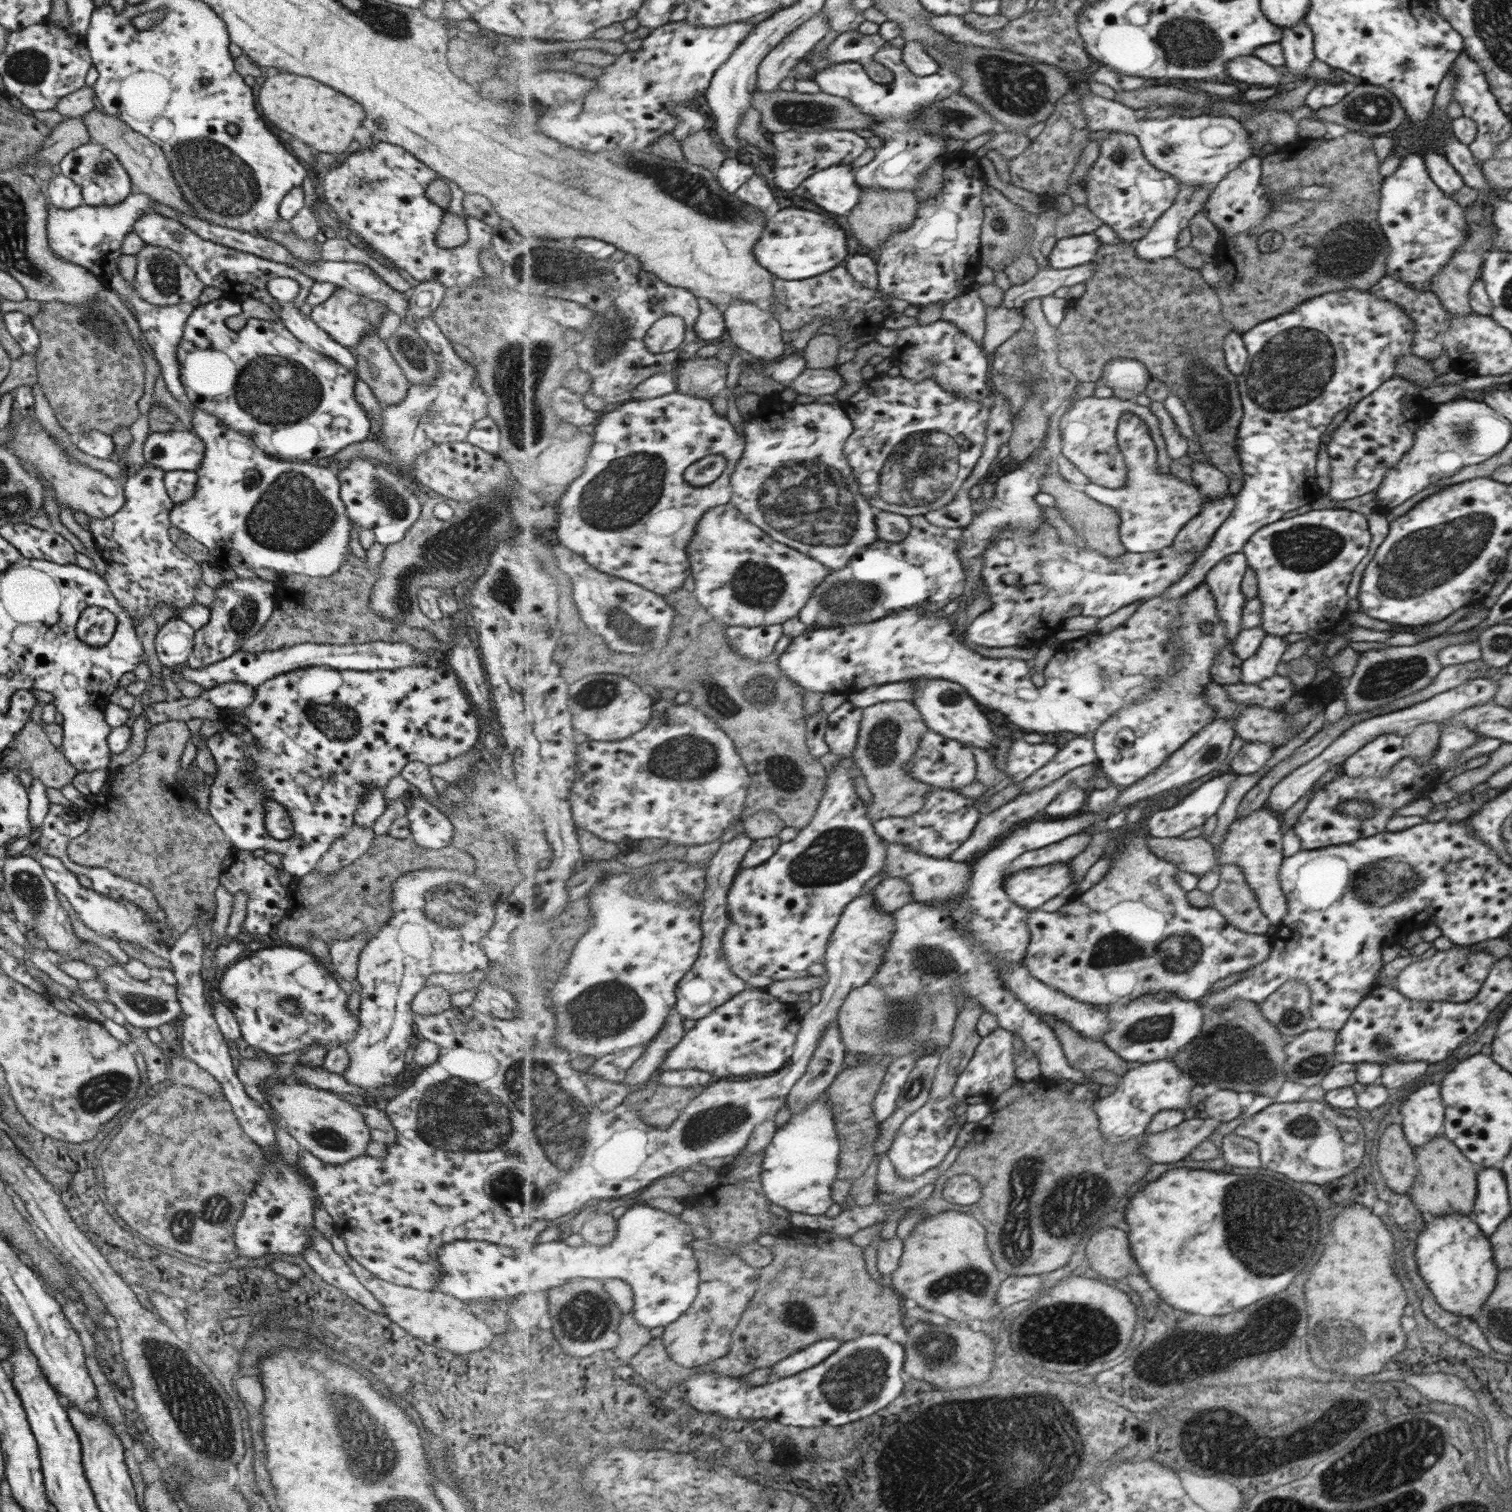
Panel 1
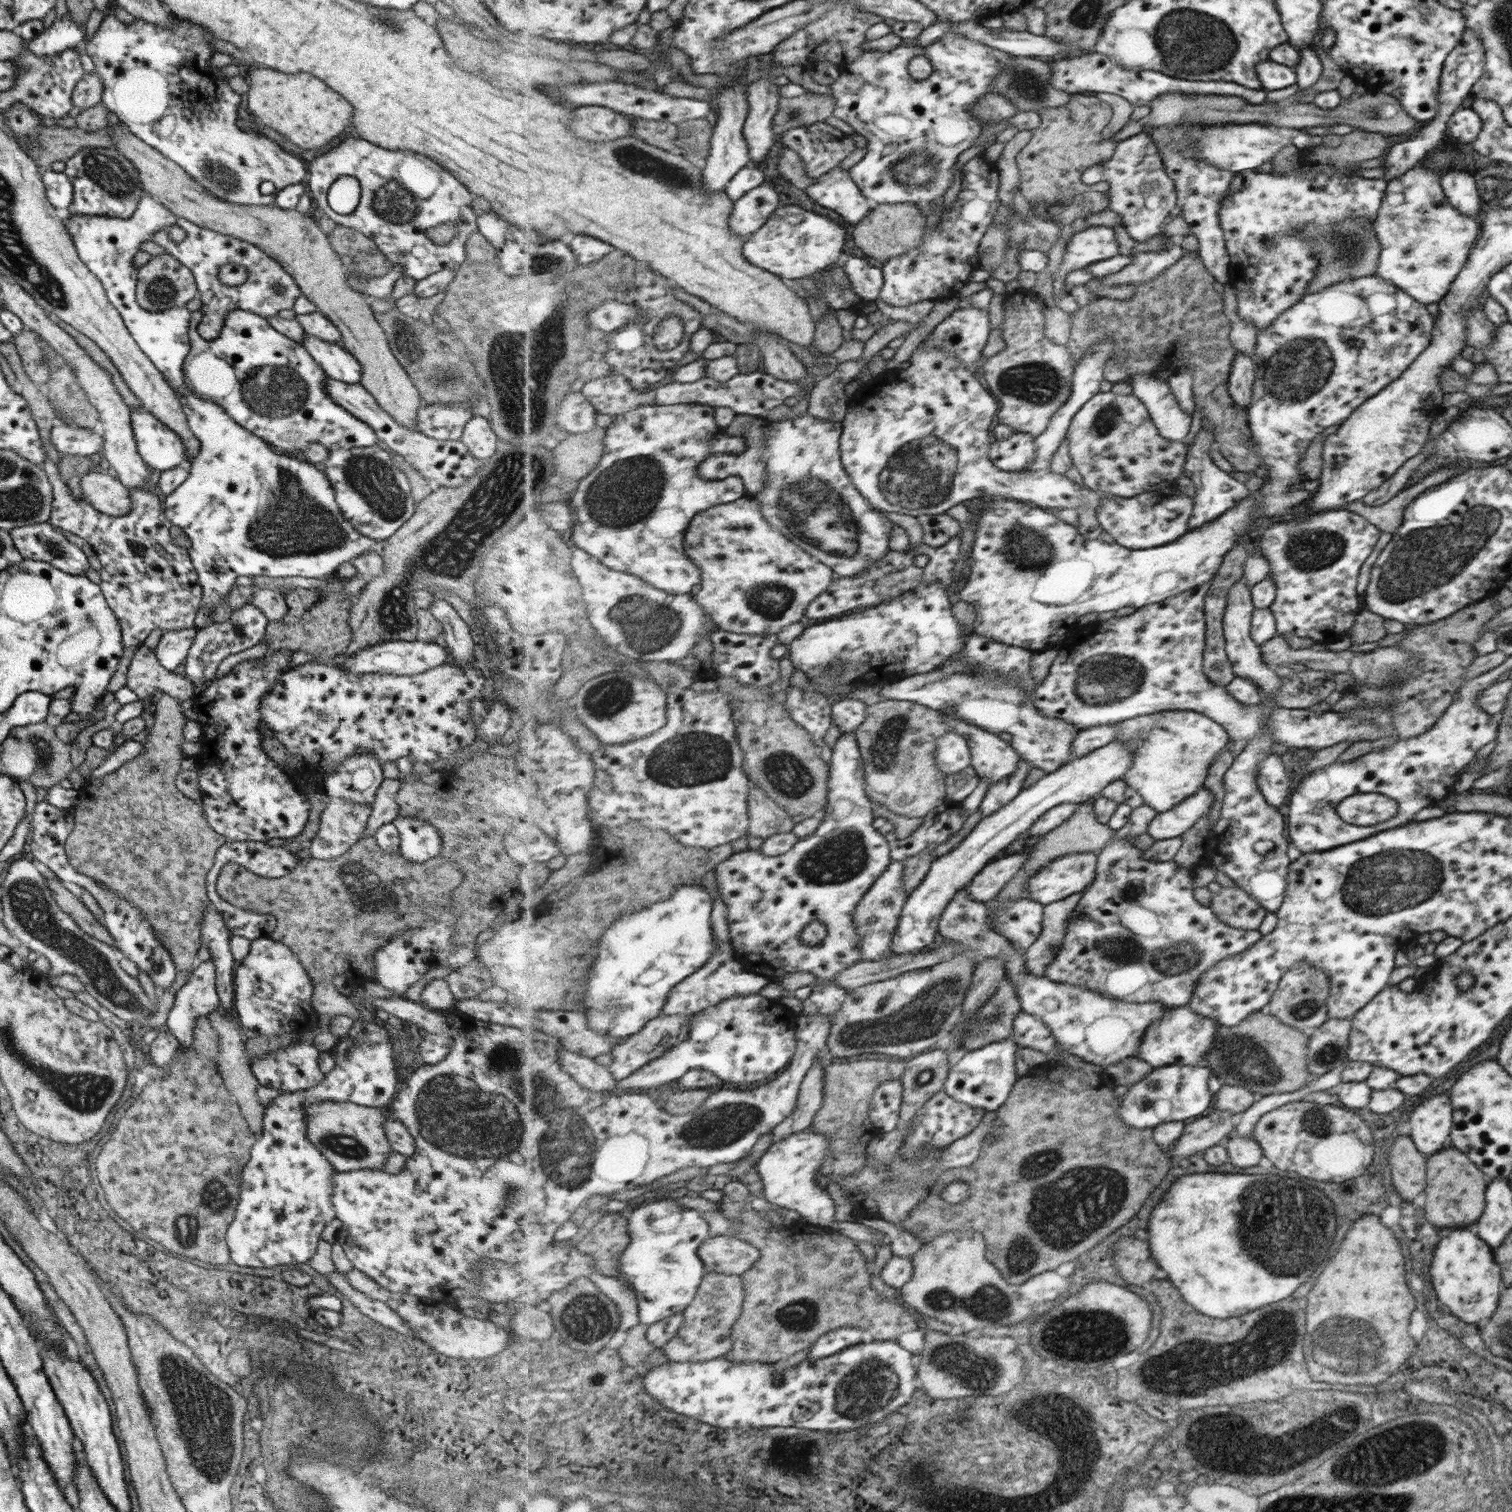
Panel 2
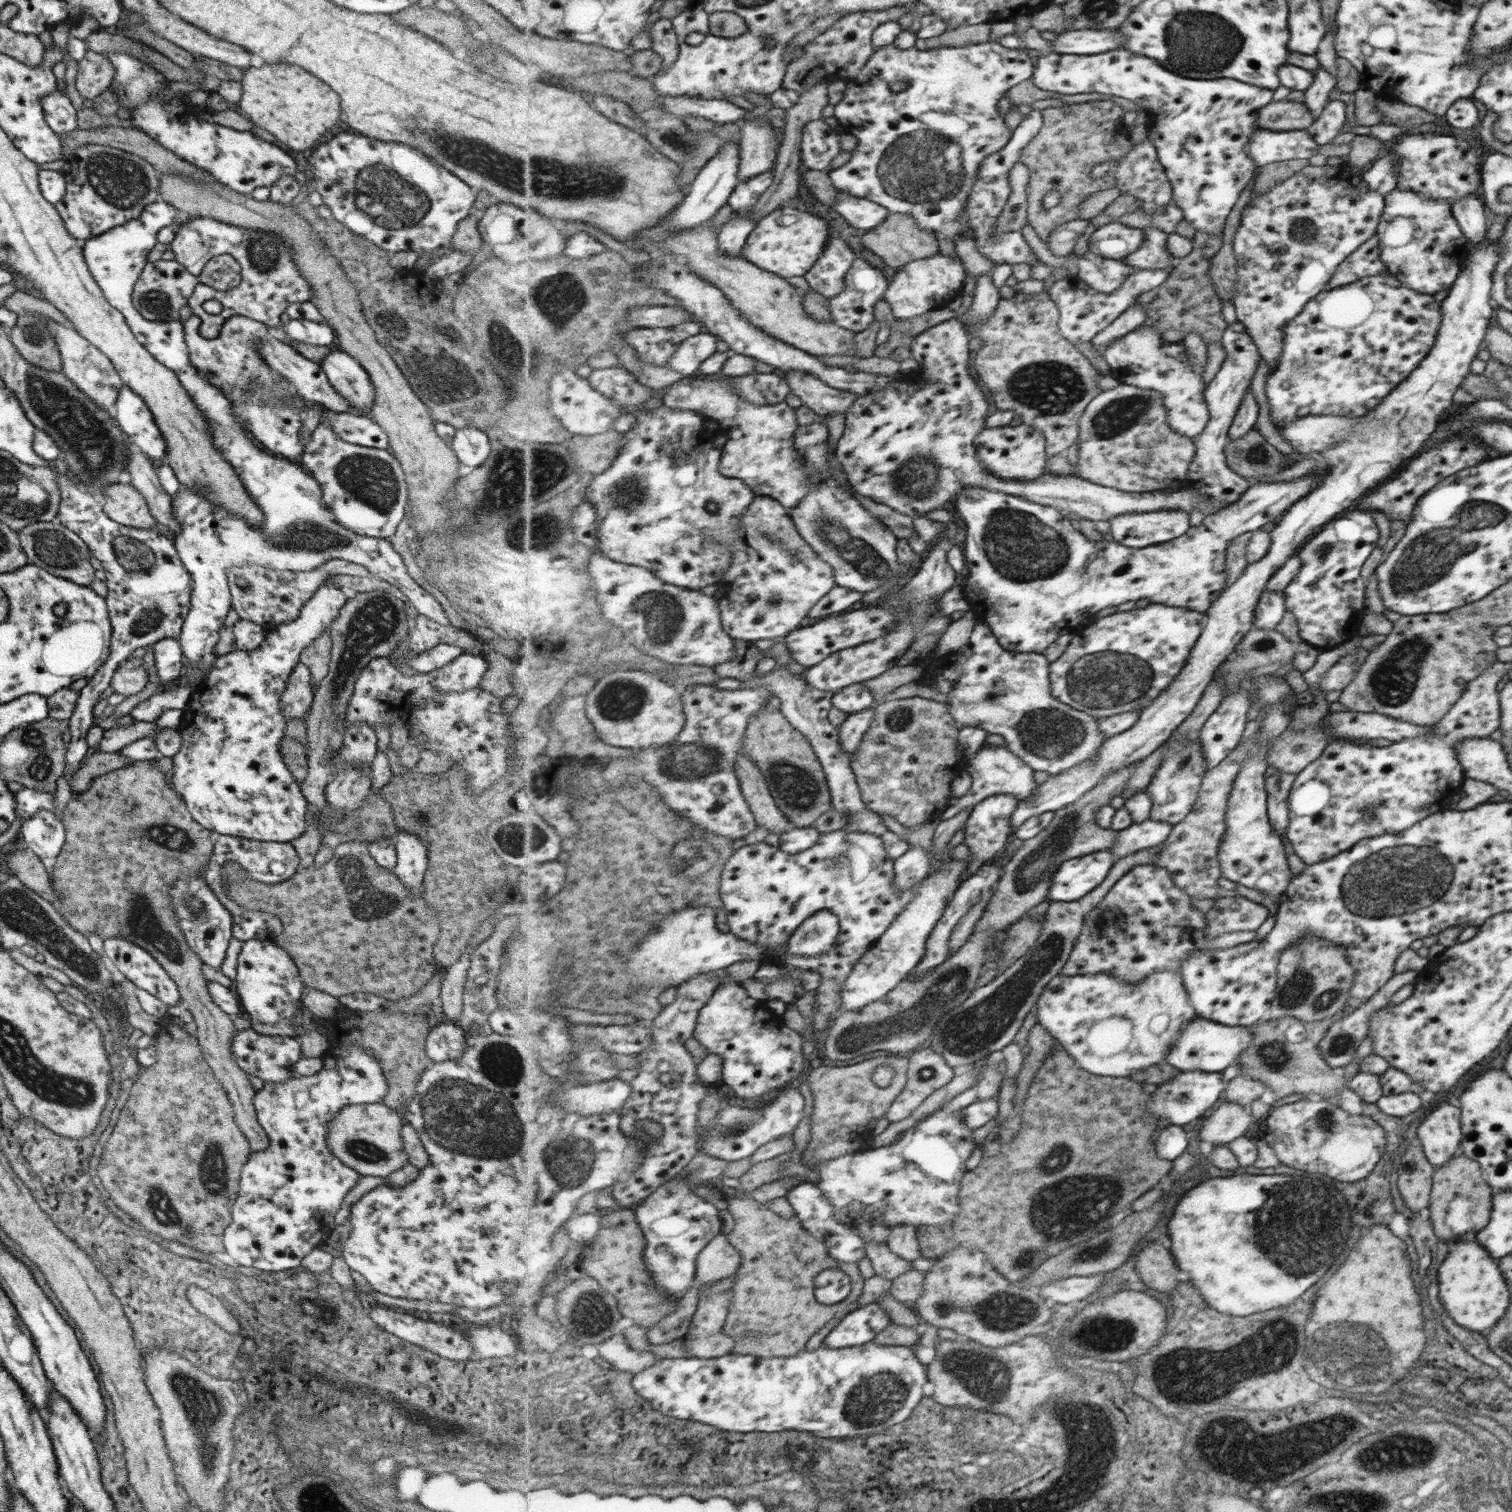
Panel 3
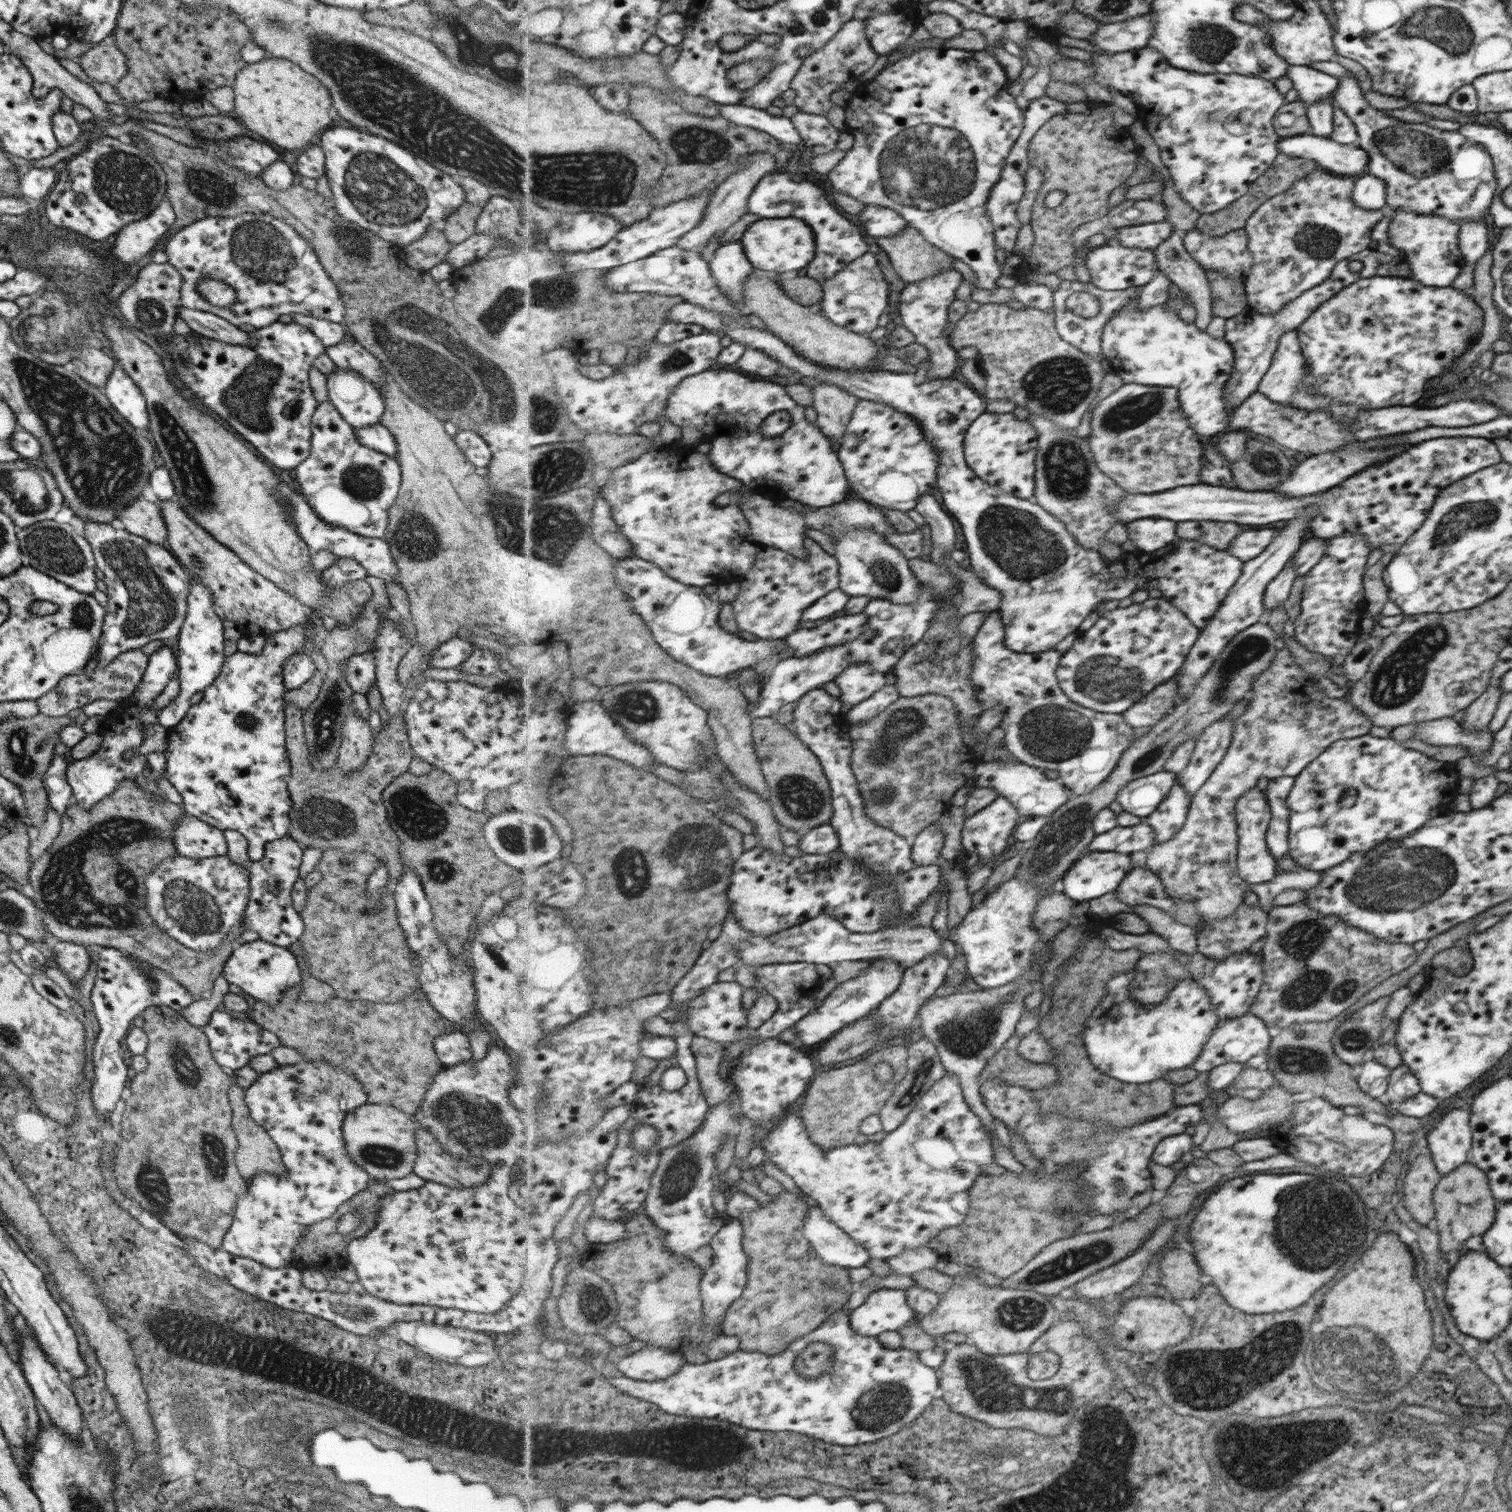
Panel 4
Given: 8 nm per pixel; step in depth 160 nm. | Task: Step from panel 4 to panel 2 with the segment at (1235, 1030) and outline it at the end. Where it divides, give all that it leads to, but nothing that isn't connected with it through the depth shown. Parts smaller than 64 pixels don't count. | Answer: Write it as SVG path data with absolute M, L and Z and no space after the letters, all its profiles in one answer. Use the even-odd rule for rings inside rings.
M1187 1005L1174 1007L1148 1026L1138 1048L1138 1058L1153 1067L1174 1064L1199 1065L1203 1063L1204 1054L1214 1044L1215 1036L1217 1036L1217 1026L1211 1019L1195 1014L1195 1011Z

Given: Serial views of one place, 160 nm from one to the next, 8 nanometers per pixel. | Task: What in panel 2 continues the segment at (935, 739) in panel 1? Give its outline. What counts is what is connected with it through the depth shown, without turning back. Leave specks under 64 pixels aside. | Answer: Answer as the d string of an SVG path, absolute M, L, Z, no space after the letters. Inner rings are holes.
M956 732L938 738L935 755L936 766L944 774L957 774L972 766L972 749L968 740Z

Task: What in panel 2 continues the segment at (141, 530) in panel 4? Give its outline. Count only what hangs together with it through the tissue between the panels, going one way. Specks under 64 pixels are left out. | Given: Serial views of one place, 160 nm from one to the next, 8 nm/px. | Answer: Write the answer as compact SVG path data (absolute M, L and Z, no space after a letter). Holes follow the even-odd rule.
M83 474L79 486L82 498L97 512L109 517L125 516L130 509L128 489L108 474Z

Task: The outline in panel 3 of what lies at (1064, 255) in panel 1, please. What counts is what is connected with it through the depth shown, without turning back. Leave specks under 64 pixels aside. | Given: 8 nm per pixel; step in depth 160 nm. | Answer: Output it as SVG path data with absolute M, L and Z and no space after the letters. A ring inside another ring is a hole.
M1117 220L1097 228L1090 236L1088 251L1105 258L1124 259L1134 253L1145 240L1146 232L1141 228L1130 228Z

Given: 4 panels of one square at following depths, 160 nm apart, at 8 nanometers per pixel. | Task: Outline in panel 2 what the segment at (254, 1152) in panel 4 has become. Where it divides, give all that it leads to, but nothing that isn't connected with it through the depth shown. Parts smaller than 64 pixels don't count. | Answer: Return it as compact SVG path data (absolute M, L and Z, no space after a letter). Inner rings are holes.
M161 693L154 704L153 726L142 743L142 751L116 771L101 778L90 776L77 790L78 802L70 809L73 828L63 844L67 864L77 874L91 878L140 910L153 930L153 936L169 951L177 972L190 971L196 964L194 955L201 943L199 923L202 922L202 910L210 904L205 894L205 876L213 865L217 849L226 841L209 826L199 802L184 797L173 784L175 777L182 774L180 746L184 741L182 732L186 723L179 703L176 698ZM213 1011L208 1012L206 1017L208 1018L209 1024L215 1029L219 1039L218 1062L216 1062L217 1072L219 1072L219 1076L222 1078L225 1088L236 1100L240 1114L244 1118L247 1126L255 1135L259 1136L262 1131L262 1113L264 1112L264 1107L257 1101L255 1090L259 1084L254 1074L250 1071L249 1064L245 1060L246 1055L243 1043L245 1033L241 1029L233 1026L229 1020L226 1020L225 1015L211 1013Z

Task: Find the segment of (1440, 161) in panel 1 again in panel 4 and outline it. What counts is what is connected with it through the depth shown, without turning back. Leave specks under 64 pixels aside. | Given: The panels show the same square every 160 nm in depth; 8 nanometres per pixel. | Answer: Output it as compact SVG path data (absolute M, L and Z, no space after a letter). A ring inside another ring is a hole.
M1467 221L1458 226L1458 247L1465 262L1473 262L1483 256L1490 239L1490 229L1483 221Z

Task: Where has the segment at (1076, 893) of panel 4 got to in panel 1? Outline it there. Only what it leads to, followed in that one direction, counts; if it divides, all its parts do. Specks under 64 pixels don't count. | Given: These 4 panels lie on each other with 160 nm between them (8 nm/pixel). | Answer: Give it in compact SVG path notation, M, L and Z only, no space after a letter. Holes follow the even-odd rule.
M1055 863L1021 870L1005 884L1007 895L1015 904L1025 909L1036 910L1053 898L1071 892L1070 863Z

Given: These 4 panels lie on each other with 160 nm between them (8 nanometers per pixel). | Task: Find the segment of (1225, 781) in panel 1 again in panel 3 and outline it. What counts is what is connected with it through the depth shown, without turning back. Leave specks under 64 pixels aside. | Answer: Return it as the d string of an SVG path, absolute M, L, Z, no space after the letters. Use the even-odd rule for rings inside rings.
M1153 819L1141 824L1135 822L1125 830L1120 830L1118 841L1111 848L1111 852L1123 857L1133 854L1135 851L1153 848L1170 837L1174 826L1170 822L1161 822Z

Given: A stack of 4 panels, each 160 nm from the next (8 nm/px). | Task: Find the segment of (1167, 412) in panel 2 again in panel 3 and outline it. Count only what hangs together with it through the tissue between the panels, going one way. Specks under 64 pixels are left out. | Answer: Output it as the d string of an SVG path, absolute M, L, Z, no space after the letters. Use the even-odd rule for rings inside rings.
M1143 324L1135 330L1132 330L1129 334L1126 334L1125 336L1114 340L1114 342L1111 343L1111 346L1109 348L1106 348L1104 359L1109 364L1111 373L1114 376L1117 376L1121 380L1121 383L1131 384L1131 386L1150 388L1150 390L1160 391L1161 393L1163 393L1163 397L1165 397L1165 407L1167 407L1167 411L1169 411L1169 423L1171 423L1171 429L1173 429L1175 433L1179 433L1183 436L1186 436L1187 438L1194 438L1206 429L1207 422L1209 422L1210 418L1210 412L1207 411L1206 396L1203 395L1205 388L1203 387L1203 382L1201 380L1201 373L1203 372L1204 366L1201 368L1200 373L1193 373L1193 371L1191 371L1191 369L1189 368L1189 365L1187 365L1187 347L1185 346L1185 344L1183 344L1182 342L1169 343L1168 341L1165 341L1164 338L1162 338L1162 334L1163 332L1160 332L1160 330L1153 328L1152 326L1146 326L1145 324Z

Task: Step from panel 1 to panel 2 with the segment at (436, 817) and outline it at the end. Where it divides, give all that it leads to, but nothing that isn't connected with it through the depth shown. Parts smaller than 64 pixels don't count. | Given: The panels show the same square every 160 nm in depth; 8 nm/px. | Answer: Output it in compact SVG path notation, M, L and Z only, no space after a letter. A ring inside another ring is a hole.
M397 816L391 823L398 832L398 851L407 862L421 864L439 854L442 848L440 832L427 821L409 816Z

